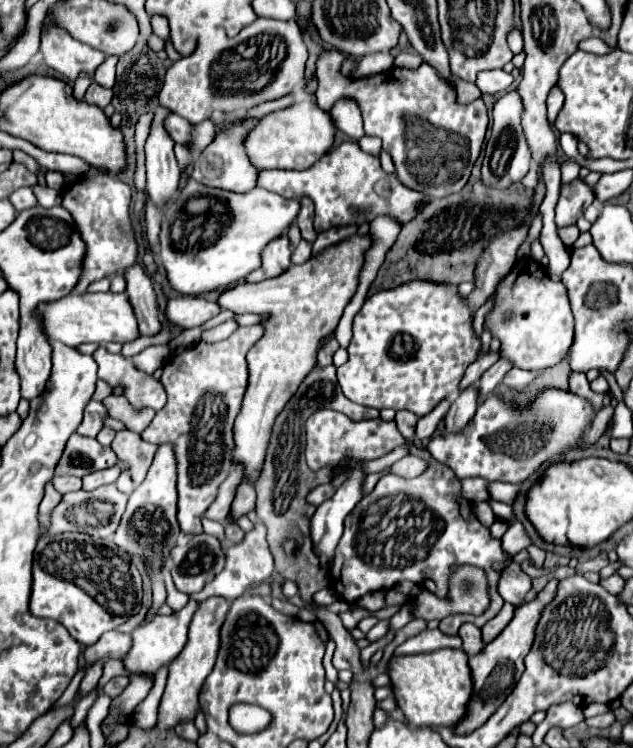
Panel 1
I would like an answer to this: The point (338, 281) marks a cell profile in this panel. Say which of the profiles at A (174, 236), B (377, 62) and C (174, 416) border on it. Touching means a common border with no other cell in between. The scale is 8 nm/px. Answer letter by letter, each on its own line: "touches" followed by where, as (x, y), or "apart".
A: touches (234, 285)
B: apart
C: touches (245, 391)

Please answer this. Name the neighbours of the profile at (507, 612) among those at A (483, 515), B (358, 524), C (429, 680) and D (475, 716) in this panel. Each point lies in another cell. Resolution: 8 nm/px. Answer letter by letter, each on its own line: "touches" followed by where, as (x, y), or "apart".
A: apart
B: touches (493, 616)
C: apart
D: touches (503, 628)

